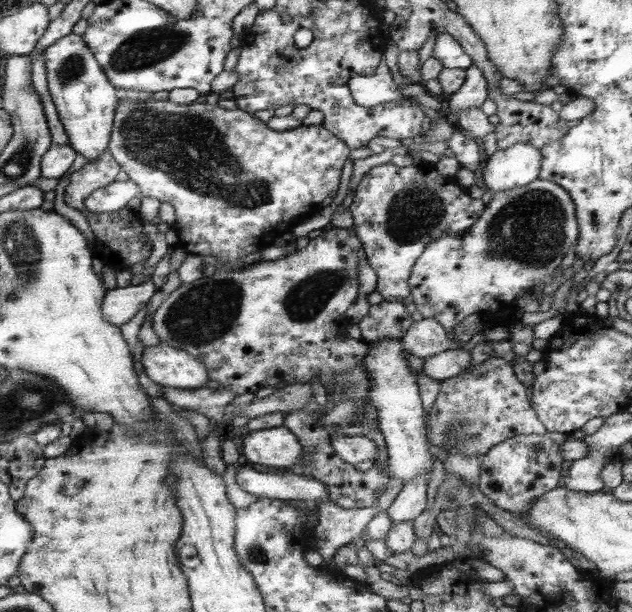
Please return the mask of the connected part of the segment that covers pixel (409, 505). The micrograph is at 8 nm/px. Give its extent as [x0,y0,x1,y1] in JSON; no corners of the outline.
[386,472,429,522]

